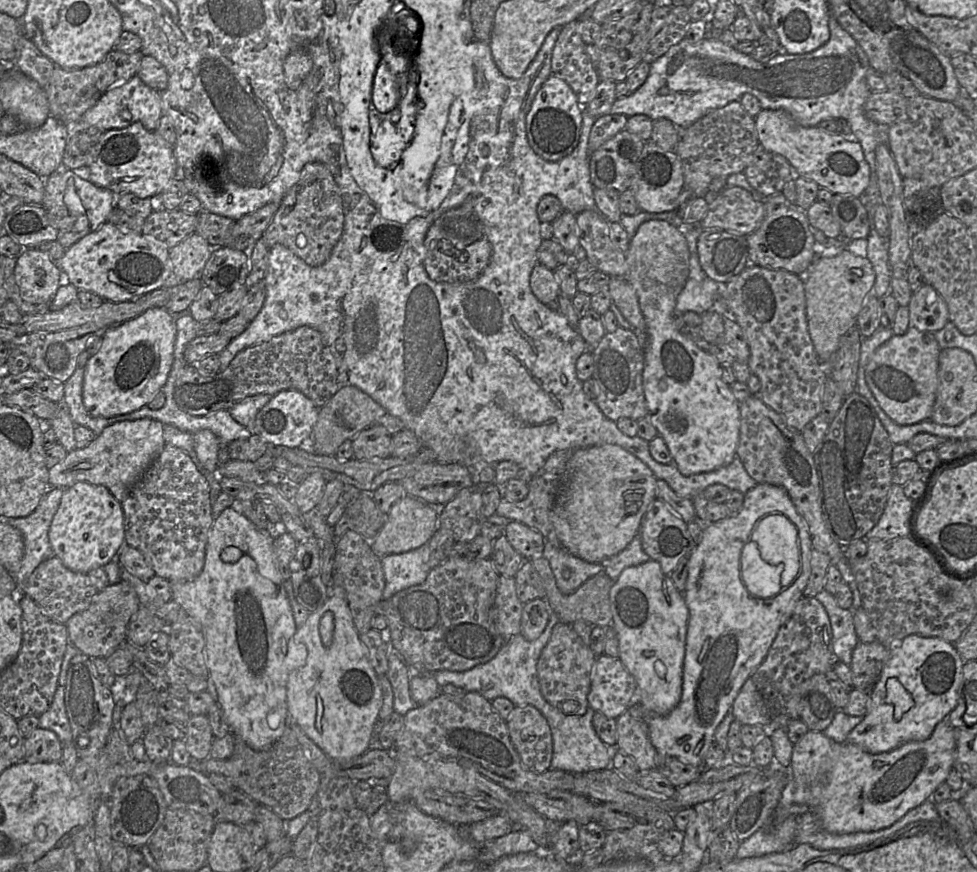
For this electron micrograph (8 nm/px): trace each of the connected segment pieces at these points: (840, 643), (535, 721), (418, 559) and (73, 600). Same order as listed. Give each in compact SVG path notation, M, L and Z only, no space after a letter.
M824 589L815 597L825 607L829 616L835 659L850 665L852 662L852 652L859 643L854 626L853 610L841 608L835 596Z
M532 705L516 706L506 722L511 742L523 764L536 773L549 770L553 740L543 714Z
M428 543L414 550L382 557L385 577L383 599L389 599L399 591L423 583L431 570L429 557Z
M52 557L39 564L19 592L32 598L42 613L52 621L64 625L73 615L87 609L98 593L87 574L70 571L57 557Z

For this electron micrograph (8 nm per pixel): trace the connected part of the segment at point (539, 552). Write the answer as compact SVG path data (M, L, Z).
M510 521L505 526L504 534L511 546L524 558L531 559L543 556L546 540L531 527L518 521Z

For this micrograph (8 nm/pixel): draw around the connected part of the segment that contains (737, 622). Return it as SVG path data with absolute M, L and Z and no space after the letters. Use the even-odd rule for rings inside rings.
M757 483L757 485L744 494L744 502L741 510L736 515L729 515L723 520L715 523L704 524L701 531L701 541L689 553L689 570L686 580L686 587L683 592L685 602L689 610L688 627L686 634L685 657L683 662L683 684L682 695L679 704L667 715L649 714L647 717L649 738L658 754L669 755L677 758L683 764L689 764L697 767L705 767L704 758L714 742L714 735L717 727L724 717L731 711L733 702L739 693L745 681L751 677L756 669L765 660L773 641L775 640L780 627L786 622L792 613L797 601L804 595L805 587L810 575L810 560L812 553L812 540L806 522L798 513L787 491L780 487L766 483ZM748 542L755 542L760 551L761 558L770 565L783 564L784 569L781 574L781 592L772 598L757 598L752 596L746 589L740 570L740 557L743 547Z

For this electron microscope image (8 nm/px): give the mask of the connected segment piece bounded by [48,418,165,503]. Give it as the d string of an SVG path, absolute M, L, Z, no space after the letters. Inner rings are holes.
M141 418L115 422L105 427L102 433L86 447L67 452L61 462L48 469L49 487L68 488L79 482L87 482L106 487L114 498L122 503L165 447L163 426L164 424L157 420Z

